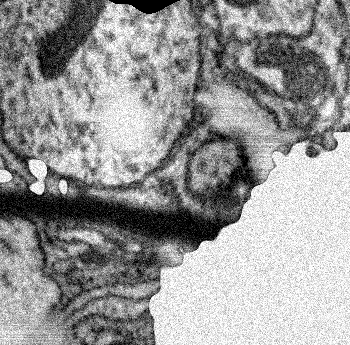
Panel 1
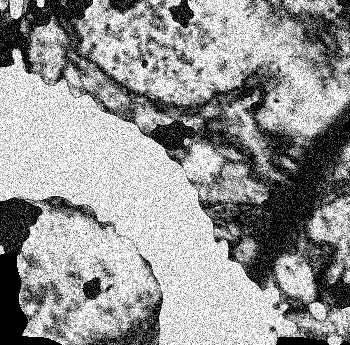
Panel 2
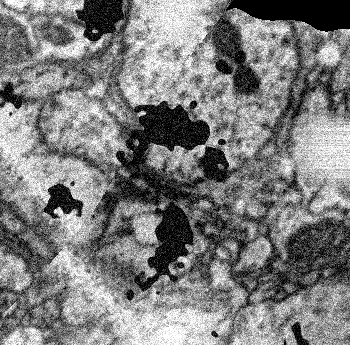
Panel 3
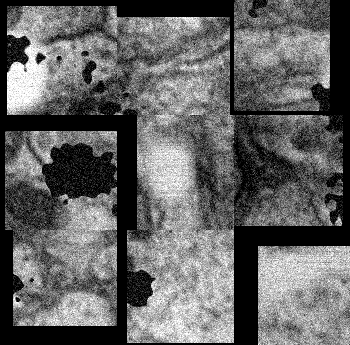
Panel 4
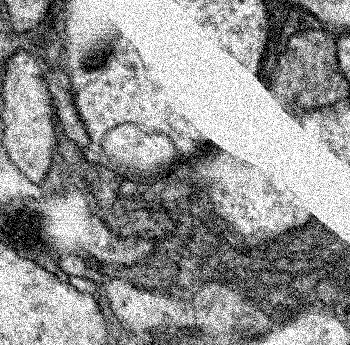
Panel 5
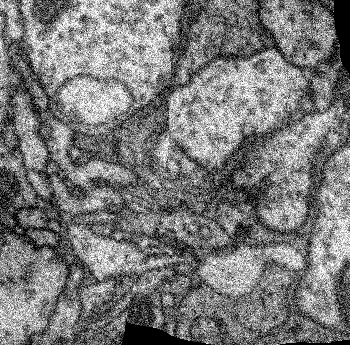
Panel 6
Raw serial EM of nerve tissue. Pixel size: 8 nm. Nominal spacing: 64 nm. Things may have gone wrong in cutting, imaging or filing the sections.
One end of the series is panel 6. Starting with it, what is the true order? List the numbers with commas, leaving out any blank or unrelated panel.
6, 5, 4, 3, 2, 1

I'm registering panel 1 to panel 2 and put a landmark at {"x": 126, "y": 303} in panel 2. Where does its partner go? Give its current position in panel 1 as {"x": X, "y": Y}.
{"x": 23, "y": 311}

